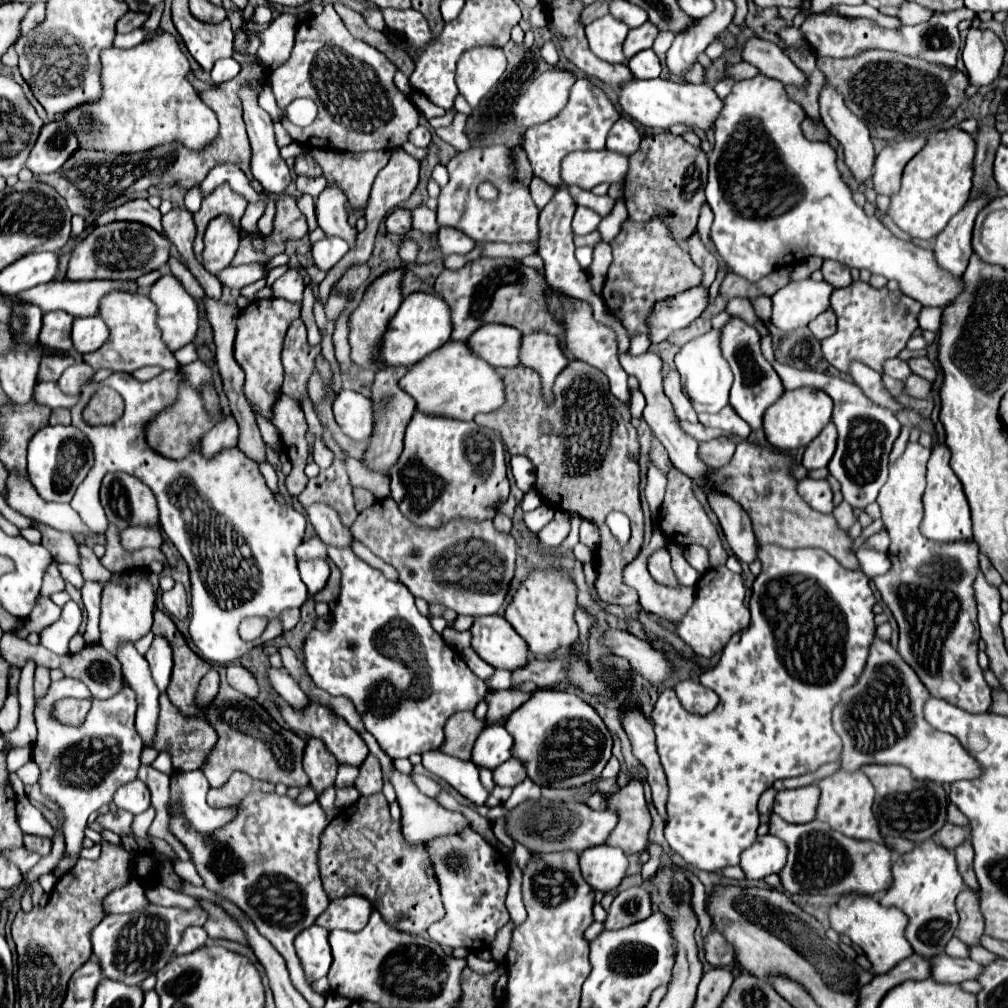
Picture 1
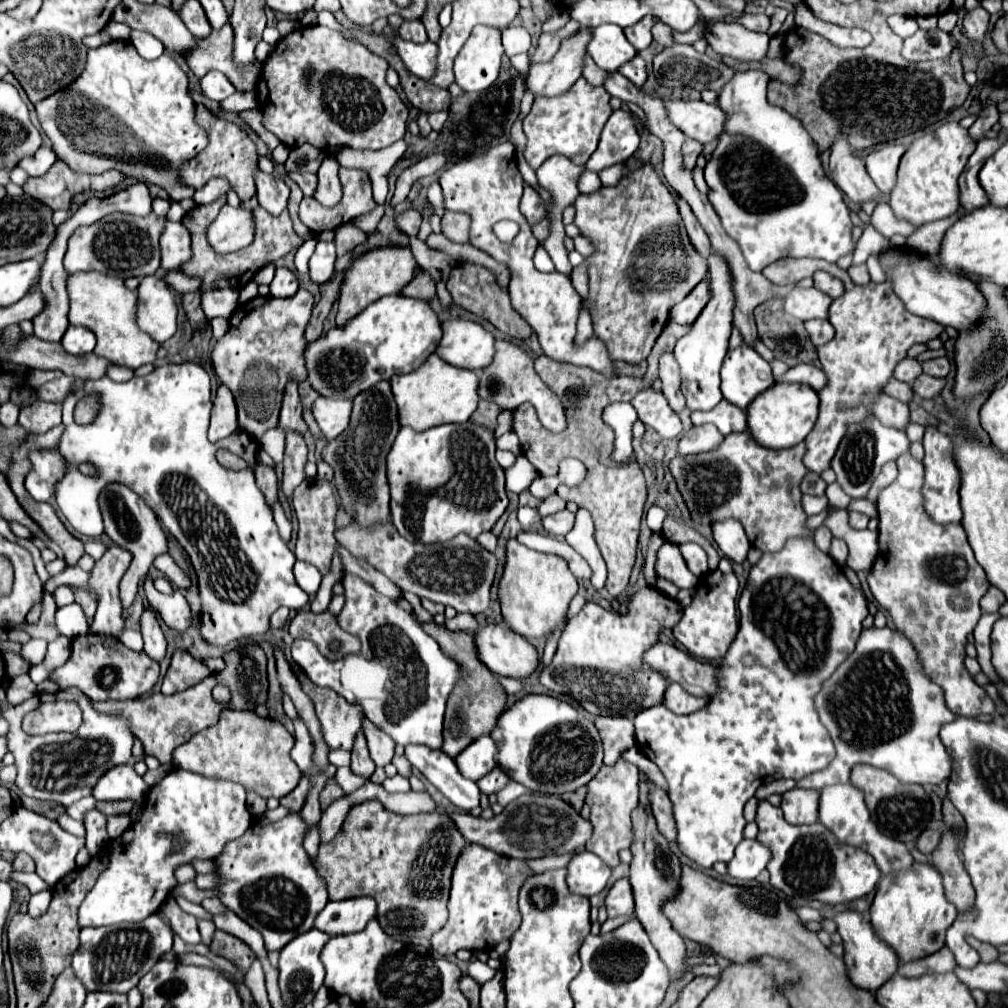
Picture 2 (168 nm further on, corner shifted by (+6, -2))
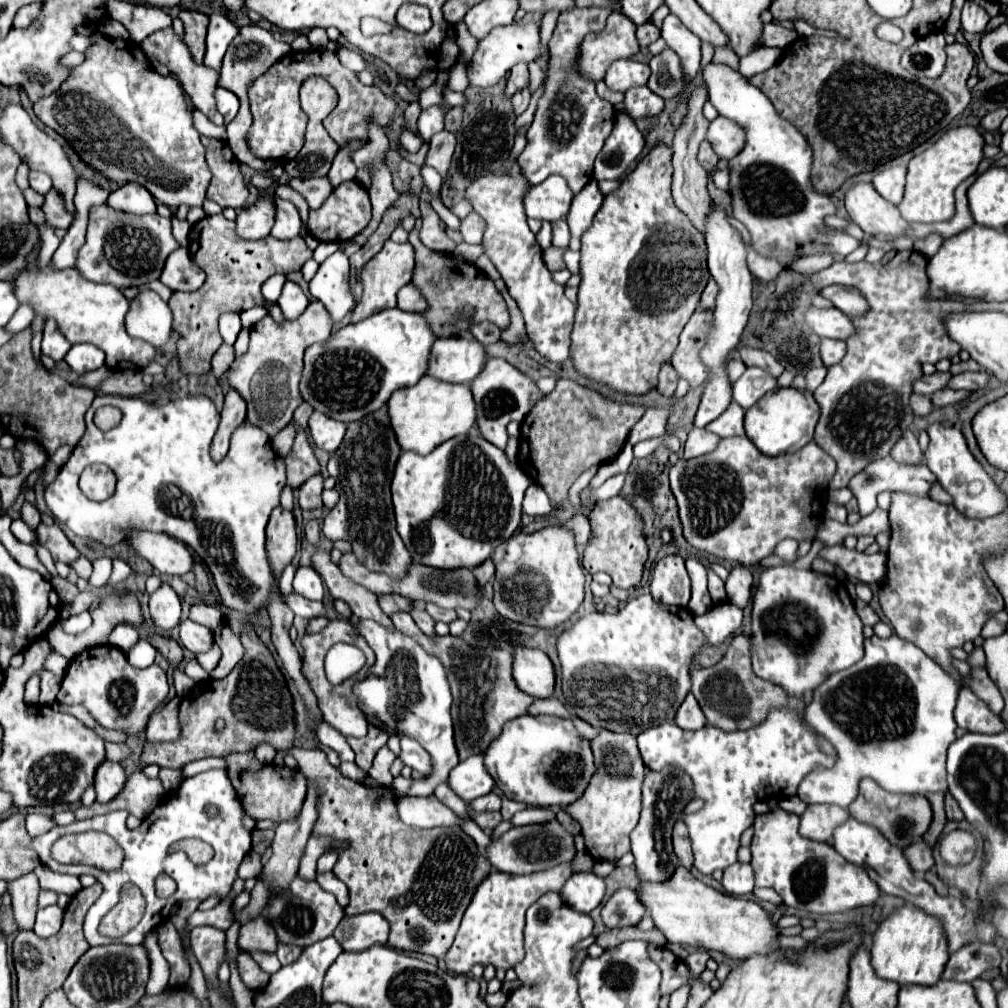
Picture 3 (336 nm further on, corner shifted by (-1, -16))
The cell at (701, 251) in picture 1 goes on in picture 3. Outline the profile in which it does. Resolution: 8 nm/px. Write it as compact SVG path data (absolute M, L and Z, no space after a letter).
M696 86L690 94L690 100L688 100L688 106L690 106L690 112L688 112L688 120L684 122L684 126L680 130L676 130L676 136L674 136L674 144L672 144L672 150L674 150L674 156L672 156L672 164L674 164L674 184L672 184L672 196L674 196L674 202L676 206L692 220L692 224L704 234L704 220L706 220L706 212L708 212L708 204L710 204L710 194L706 190L706 184L708 184L708 172L698 164L696 160L696 154L698 154L698 146L700 142L706 138L706 132L708 132L708 120L704 118L702 114L702 106L704 102L708 100L708 94L706 94L706 88L704 86Z

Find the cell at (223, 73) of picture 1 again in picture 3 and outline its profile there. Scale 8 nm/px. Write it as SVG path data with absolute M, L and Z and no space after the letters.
M216 88L216 102L218 102L218 112L224 116L226 124L232 122L234 116L238 114L238 98L226 88Z

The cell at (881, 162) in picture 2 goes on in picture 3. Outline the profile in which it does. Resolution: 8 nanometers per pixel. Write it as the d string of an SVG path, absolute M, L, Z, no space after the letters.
M894 166L876 174L872 182L878 194L896 206L900 204L904 194L904 178L906 178L906 166Z

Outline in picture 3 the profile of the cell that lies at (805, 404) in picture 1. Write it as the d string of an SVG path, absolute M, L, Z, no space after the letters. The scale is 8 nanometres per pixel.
M778 388L768 392L768 396L762 396L756 402L756 406L746 410L744 430L760 452L764 452L766 456L780 456L780 454L796 452L812 440L818 416L820 416L820 408L812 392L796 390L796 388Z

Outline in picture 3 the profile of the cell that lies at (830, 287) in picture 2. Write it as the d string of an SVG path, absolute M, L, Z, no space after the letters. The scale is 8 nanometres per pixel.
M836 284L836 286L826 286L820 294L828 298L836 308L840 308L850 318L864 316L864 312L868 312L868 302L856 288Z

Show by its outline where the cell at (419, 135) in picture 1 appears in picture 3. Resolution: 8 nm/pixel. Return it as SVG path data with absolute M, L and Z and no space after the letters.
M436 104L436 106L422 110L420 120L418 120L418 128L420 128L420 136L424 140L430 140L436 132L444 130L444 116L450 108L452 106L448 106L448 104Z

